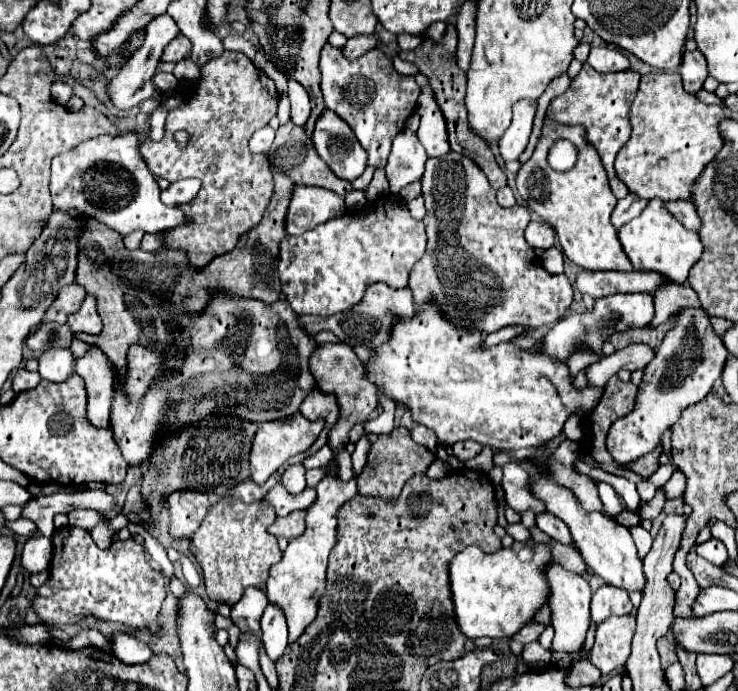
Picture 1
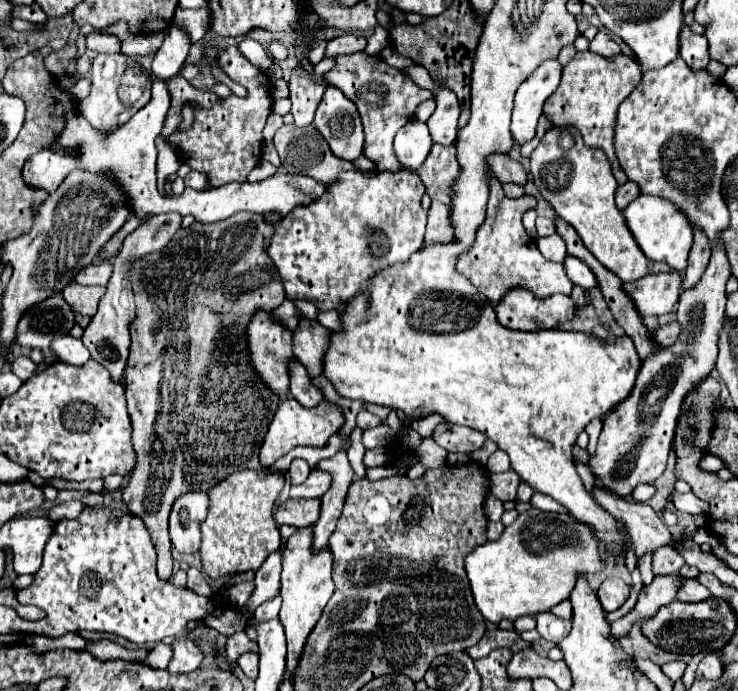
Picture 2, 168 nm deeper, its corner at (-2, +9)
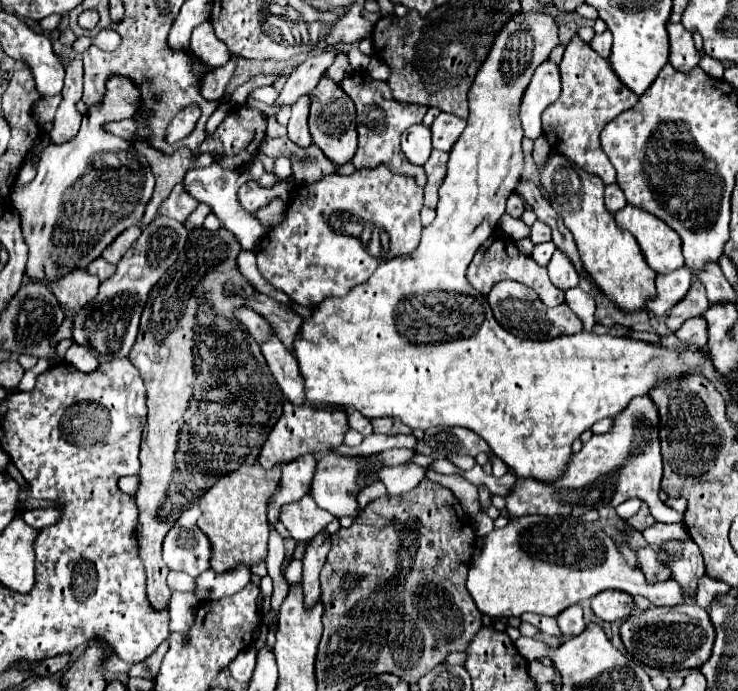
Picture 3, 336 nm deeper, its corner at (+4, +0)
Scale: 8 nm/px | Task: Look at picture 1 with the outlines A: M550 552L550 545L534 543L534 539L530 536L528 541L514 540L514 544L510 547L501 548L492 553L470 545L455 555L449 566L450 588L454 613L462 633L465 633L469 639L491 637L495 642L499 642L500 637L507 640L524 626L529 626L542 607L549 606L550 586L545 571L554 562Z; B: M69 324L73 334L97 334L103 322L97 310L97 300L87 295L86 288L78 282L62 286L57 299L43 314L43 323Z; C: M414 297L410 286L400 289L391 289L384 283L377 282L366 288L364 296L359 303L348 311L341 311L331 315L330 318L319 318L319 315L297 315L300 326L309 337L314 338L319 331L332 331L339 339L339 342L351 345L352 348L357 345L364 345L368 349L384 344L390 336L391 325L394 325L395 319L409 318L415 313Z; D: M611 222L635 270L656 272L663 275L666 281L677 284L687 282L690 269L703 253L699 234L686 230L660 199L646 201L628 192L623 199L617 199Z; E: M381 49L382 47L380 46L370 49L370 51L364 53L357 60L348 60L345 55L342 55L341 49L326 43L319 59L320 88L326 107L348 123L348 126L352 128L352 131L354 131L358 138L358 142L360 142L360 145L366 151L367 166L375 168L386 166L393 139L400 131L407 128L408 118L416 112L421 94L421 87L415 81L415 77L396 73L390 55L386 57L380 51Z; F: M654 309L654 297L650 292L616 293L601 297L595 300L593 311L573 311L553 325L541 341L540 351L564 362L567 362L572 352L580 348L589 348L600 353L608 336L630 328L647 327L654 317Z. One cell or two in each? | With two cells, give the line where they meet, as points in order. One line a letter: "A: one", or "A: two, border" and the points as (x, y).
A: one
B: two, border (87, 295), (81, 302), (81, 305), (67, 316), (67, 323)
C: one
D: two, border (649, 201), (634, 218), (617, 229)
E: one
F: one

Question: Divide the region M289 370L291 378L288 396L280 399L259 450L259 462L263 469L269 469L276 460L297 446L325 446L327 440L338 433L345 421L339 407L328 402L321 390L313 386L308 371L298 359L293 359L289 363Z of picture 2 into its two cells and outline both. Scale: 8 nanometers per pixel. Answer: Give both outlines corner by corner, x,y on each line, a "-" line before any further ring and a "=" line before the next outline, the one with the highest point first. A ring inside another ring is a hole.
293,359
289,363
289,370
291,378
288,396
294,397
305,408
318,406
322,400
325,400
321,390
317,389
317,386
313,386
308,371
298,359
=
285,396
280,399
279,406
268,426
267,434
264,435
262,447
259,450
259,462
263,469
269,469
276,460
284,457
297,446
325,446
327,440
332,437
344,424
344,416
339,407
331,404
326,399
318,406
305,408
294,397

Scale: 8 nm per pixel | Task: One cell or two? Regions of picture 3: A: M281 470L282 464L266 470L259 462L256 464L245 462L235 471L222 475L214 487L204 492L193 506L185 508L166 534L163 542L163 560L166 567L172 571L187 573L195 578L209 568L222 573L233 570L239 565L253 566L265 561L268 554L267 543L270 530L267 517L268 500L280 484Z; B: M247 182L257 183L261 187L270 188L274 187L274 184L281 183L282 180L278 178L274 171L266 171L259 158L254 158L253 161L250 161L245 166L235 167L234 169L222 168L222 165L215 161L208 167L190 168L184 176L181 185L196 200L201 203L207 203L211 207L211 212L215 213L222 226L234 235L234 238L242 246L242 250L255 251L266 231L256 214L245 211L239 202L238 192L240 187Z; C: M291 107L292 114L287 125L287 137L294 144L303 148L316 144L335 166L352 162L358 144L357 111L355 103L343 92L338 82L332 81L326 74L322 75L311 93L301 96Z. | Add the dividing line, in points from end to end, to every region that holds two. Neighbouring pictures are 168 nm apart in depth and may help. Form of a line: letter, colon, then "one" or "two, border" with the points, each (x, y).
A: two, border (196, 502), (200, 509), (196, 524), (212, 547), (211, 567)
B: one
C: two, border (308, 94), (308, 132), (313, 143)

